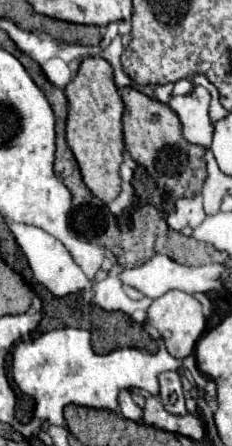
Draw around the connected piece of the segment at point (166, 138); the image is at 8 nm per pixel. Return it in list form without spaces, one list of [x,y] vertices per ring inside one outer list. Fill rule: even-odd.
[[[132,87],[120,89],[124,101],[124,143],[126,151],[132,159],[146,167],[146,171],[154,177],[160,189],[170,193],[174,199],[178,197],[192,197],[200,193],[202,181],[206,177],[206,161],[204,161],[204,147],[192,145],[182,137],[182,125],[178,115],[164,103],[142,95]]]

